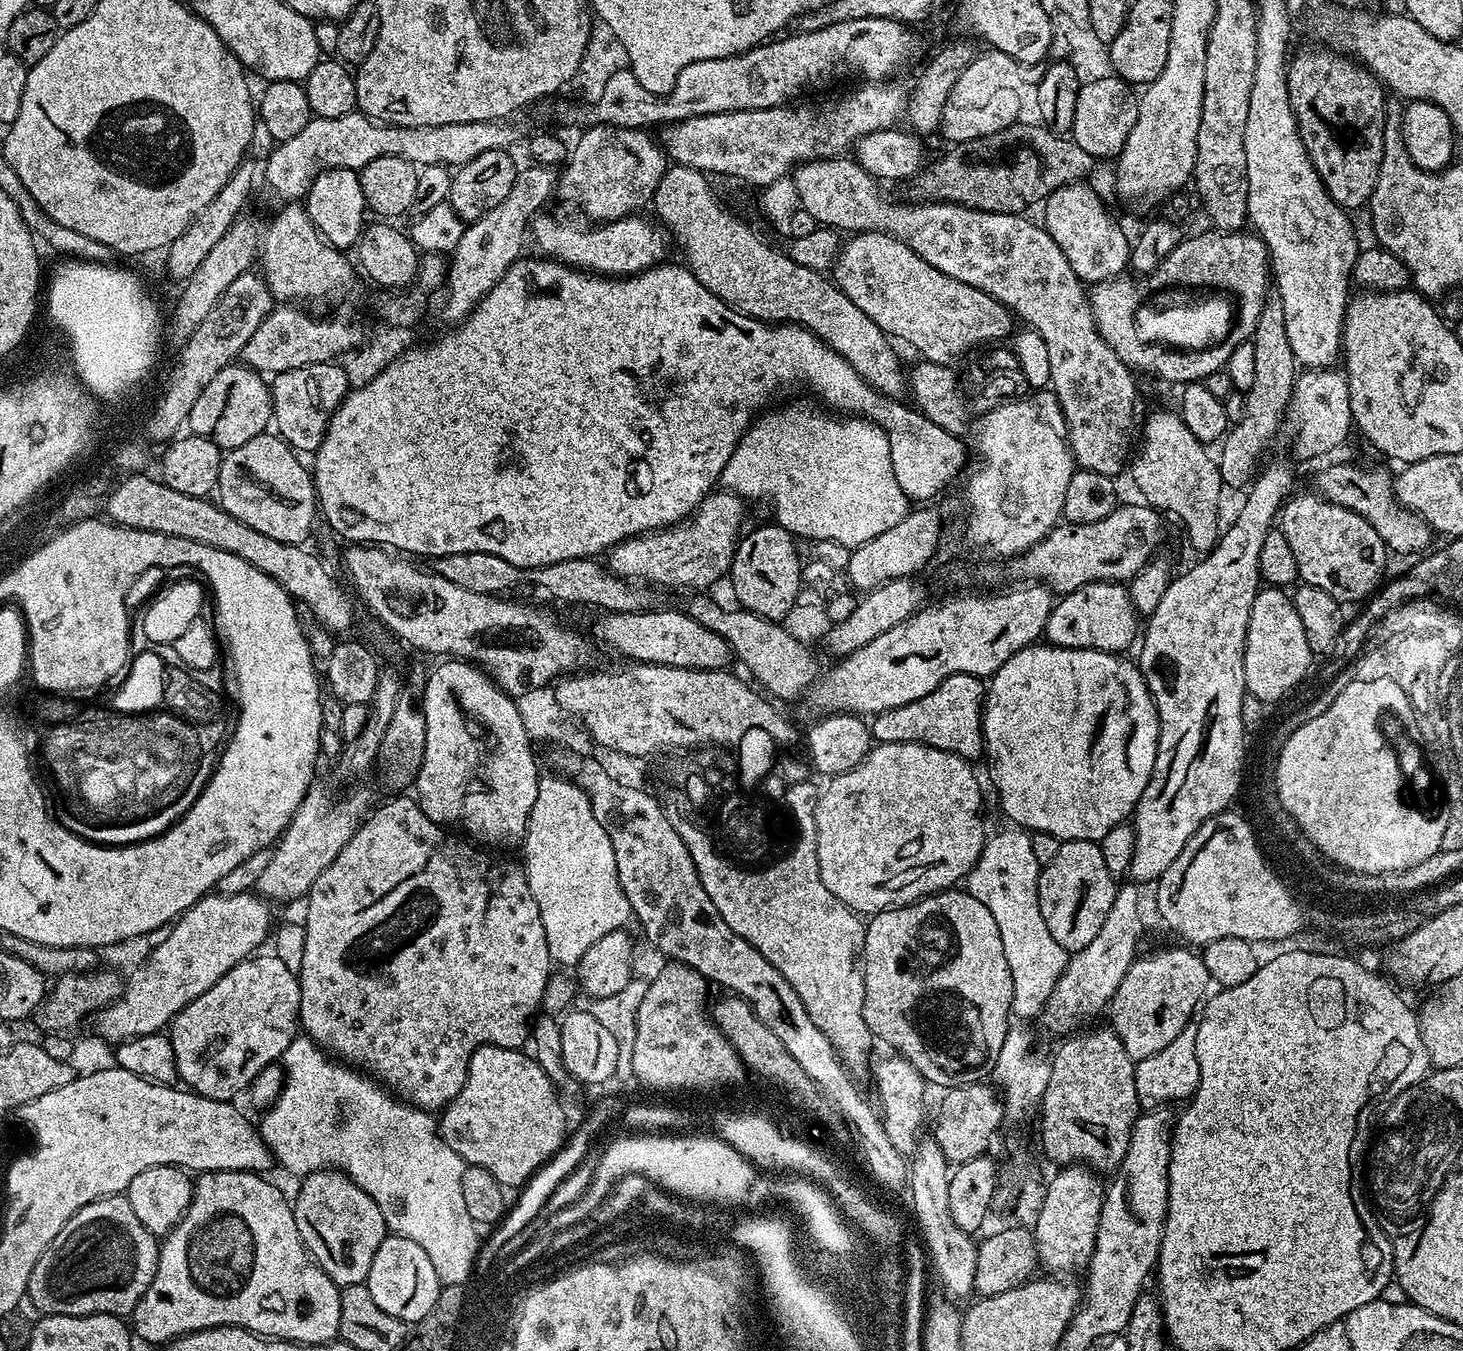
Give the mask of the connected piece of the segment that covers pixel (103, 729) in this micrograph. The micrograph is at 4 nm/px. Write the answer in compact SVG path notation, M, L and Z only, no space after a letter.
M168 710L151 714L111 714L101 720L77 719L51 725L44 736L44 764L52 775L47 791L56 795L58 819L75 836L105 846L139 844L175 824L204 788L214 767L213 757L204 756L200 736L188 720Z

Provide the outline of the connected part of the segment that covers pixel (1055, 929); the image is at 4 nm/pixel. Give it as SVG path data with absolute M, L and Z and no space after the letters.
M1066 840L1058 846L1058 854L1043 865L1038 878L1038 910L1046 921L1054 942L1069 954L1094 942L1098 930L1106 923L1106 914L1114 906L1118 880L1108 869L1101 845L1094 840Z

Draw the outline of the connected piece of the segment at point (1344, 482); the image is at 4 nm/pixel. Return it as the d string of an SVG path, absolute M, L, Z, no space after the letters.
M1328 464L1316 476L1315 491L1330 503L1354 510L1366 518L1366 522L1378 530L1378 538L1382 538L1389 553L1401 552L1404 556L1411 552L1420 554L1433 543L1434 533L1428 523L1396 499L1391 471L1388 473L1384 468L1355 468L1352 464Z

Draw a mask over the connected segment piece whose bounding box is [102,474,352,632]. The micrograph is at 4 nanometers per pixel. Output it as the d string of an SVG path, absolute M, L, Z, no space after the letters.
M128 474L123 479L120 485L116 484L111 489L102 505L103 511L108 511L106 516L111 523L122 528L174 534L178 538L190 538L190 542L202 542L230 554L238 554L238 558L246 558L250 566L258 566L258 570L274 578L274 582L291 594L293 601L304 603L322 627L332 632L344 632L351 626L351 602L328 573L327 566L314 553L307 552L307 547L266 538L266 534L250 530L246 522L238 522L238 518L224 511L219 503L202 496L178 494L178 490L159 479L151 480L148 474Z

